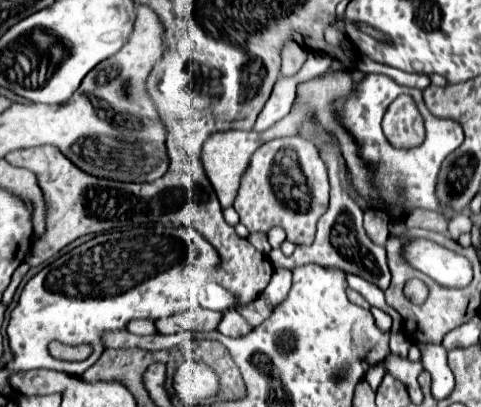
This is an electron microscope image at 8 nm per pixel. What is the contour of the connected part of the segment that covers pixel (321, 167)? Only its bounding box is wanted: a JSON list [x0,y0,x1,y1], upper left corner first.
[234,138,326,244]

